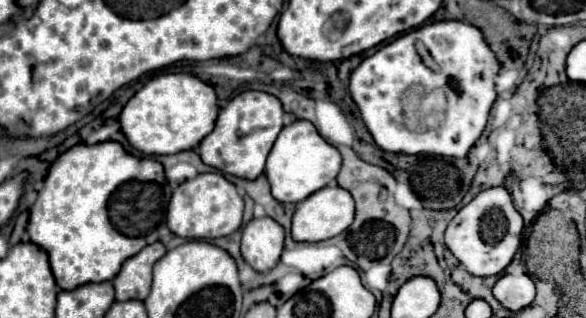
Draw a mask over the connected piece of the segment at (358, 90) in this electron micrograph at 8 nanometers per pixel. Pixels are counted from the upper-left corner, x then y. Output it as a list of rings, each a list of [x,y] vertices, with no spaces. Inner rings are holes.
[[[436,21],[436,23],[422,25],[418,29],[412,29],[404,35],[396,37],[394,41],[384,45],[380,51],[376,51],[372,57],[364,59],[350,75],[350,95],[352,95],[354,103],[358,105],[362,119],[380,149],[390,151],[390,153],[408,153],[408,155],[432,153],[432,155],[444,155],[444,157],[464,157],[486,127],[490,107],[496,99],[494,77],[496,77],[498,69],[500,69],[500,63],[498,63],[494,51],[486,45],[484,35],[478,27],[464,23],[464,21]],[[420,43],[426,45],[430,61],[420,61]],[[414,85],[422,85],[424,91],[428,91],[428,93],[432,89],[444,91],[446,111],[444,111],[444,121],[440,123],[438,129],[416,133],[406,127],[400,101],[402,101],[402,95],[408,89],[412,89]]]

